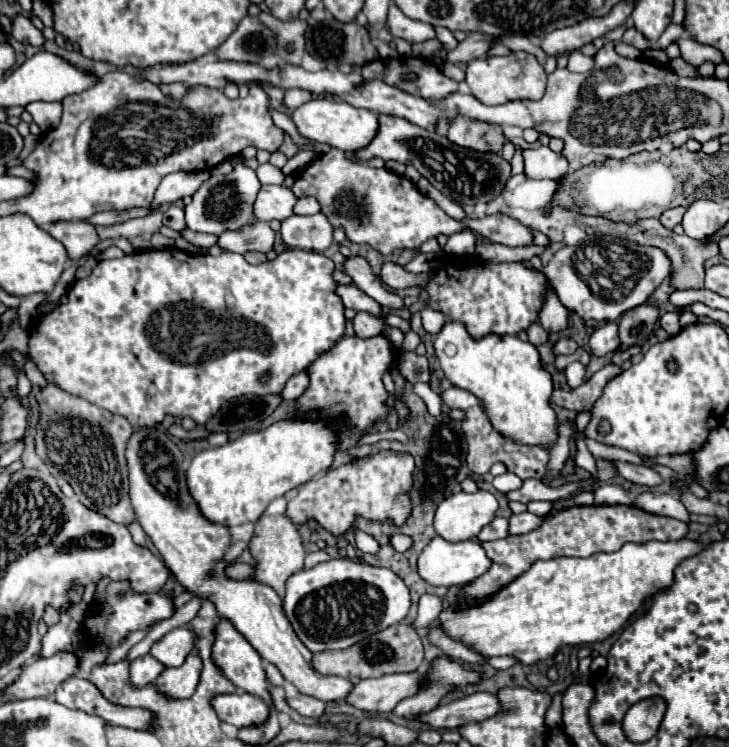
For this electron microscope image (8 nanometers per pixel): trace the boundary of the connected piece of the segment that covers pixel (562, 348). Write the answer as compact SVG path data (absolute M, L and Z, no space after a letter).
M560 337L554 345L552 345L552 353L554 355L570 355L578 349L578 343L570 337Z

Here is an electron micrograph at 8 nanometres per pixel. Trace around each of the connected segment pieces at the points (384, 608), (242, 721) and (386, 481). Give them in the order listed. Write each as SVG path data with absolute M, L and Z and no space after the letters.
M348 557L318 563L312 569L300 569L296 575L288 579L286 595L284 595L284 613L288 621L292 623L298 639L312 653L348 649L356 645L360 639L366 639L368 635L380 633L386 627L402 621L408 615L408 609L410 609L410 593L404 581L396 573L384 567L360 565L360 563L350 561Z
M232 693L232 695L214 695L212 707L220 721L232 723L236 727L260 725L268 719L268 705L250 693Z
M378 451L376 455L360 457L302 485L302 489L288 499L284 515L288 515L292 523L316 521L332 537L342 537L346 531L354 529L358 517L402 527L408 515L412 515L412 471L414 459L408 453Z

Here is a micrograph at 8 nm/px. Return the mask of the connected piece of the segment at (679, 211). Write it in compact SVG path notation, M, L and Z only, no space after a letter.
M674 207L674 209L666 209L664 213L662 213L662 217L660 217L660 223L664 225L664 227L668 227L668 229L672 229L674 225L678 225L680 221L682 221L682 215L684 215L684 207Z

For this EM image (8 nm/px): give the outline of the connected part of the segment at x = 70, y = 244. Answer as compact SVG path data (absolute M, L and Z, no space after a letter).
M60 221L60 223L50 223L44 229L66 247L70 259L74 261L86 255L100 241L96 227L88 221Z

